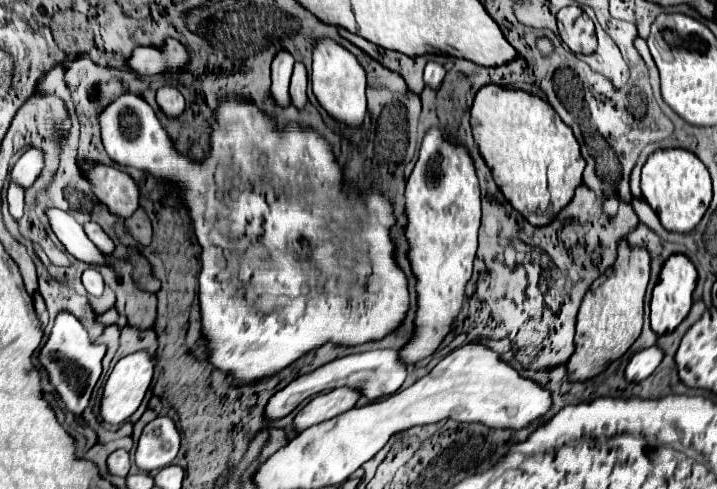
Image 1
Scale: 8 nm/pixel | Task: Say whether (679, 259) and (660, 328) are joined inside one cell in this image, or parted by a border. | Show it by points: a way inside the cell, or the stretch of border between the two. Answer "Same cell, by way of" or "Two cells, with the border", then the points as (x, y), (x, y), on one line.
Same cell, by way of (661, 297), (656, 326)

